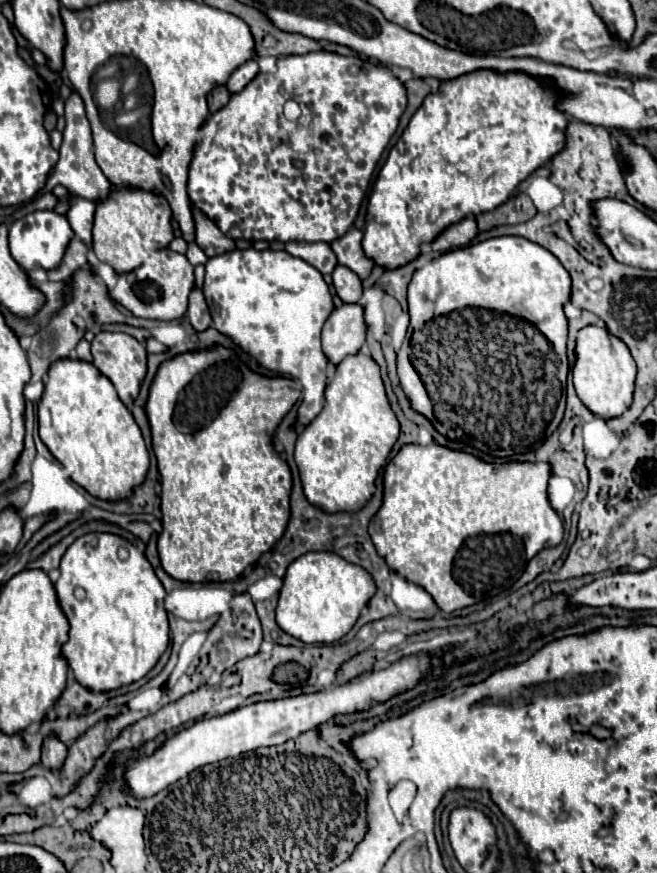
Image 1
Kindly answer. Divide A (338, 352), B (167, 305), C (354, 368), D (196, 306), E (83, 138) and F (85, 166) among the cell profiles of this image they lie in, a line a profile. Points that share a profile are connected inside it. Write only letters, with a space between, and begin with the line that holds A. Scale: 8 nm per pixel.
A
B
C
D
E F

